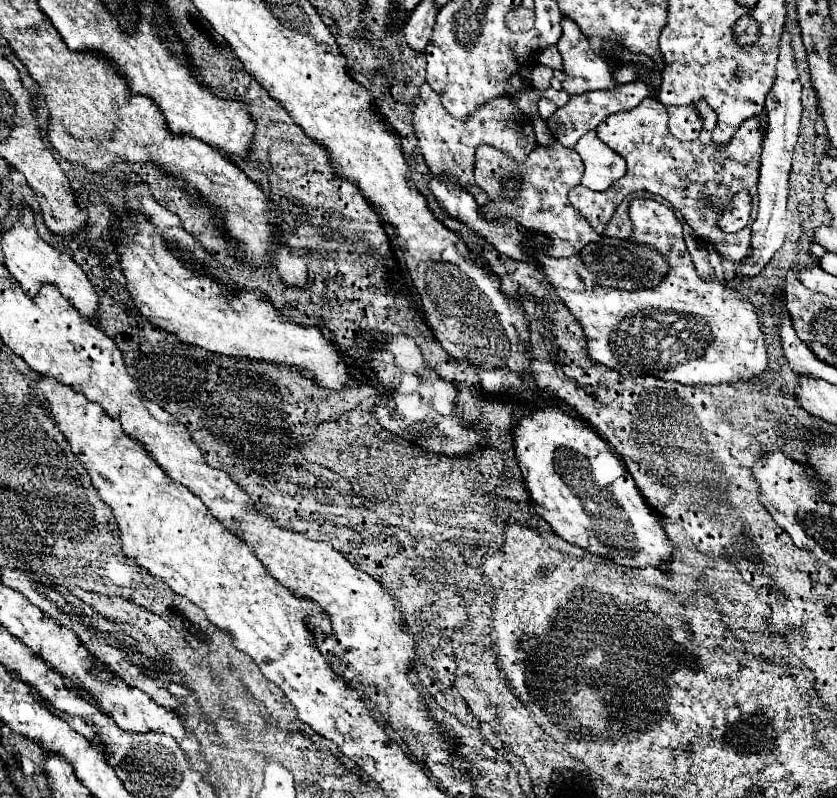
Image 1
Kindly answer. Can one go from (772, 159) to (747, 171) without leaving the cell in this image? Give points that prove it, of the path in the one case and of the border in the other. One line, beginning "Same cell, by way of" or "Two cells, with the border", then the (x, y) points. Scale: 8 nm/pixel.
Two cells, with the border (751, 226), (751, 224), (755, 222), (755, 218), (757, 218), (757, 212), (759, 211), (757, 186), (760, 174), (762, 145), (765, 130)

